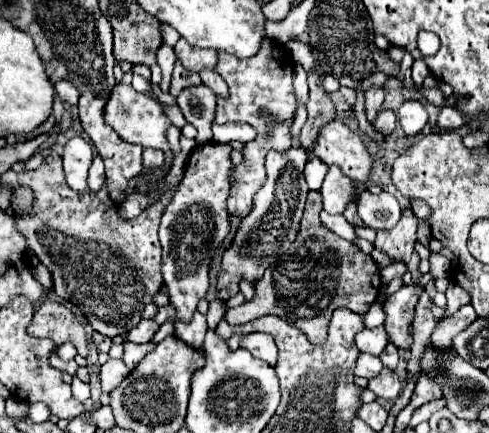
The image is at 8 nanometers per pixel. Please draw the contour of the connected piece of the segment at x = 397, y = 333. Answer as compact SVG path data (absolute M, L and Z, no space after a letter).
M426 273L417 286L411 282L409 286L403 286L399 292L395 292L383 302L385 330L387 330L389 342L393 342L397 348L411 348L413 340L409 336L409 324L413 322L417 298L431 279L431 275Z

